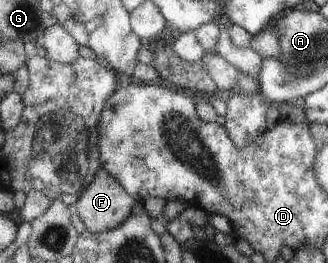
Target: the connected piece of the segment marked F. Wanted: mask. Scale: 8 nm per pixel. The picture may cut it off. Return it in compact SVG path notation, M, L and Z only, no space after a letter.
M98 168L72 205L85 230L96 234L122 224L130 215L134 200L110 174Z

